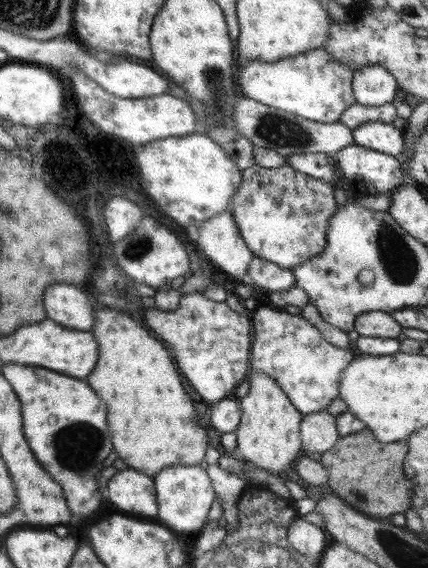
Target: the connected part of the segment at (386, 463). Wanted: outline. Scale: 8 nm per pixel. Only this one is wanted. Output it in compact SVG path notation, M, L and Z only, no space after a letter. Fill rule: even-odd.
M363 428L351 436L338 437L337 442L327 452L321 453L319 463L327 471L328 488L357 512L372 518L404 514L409 510L409 482L403 478L401 464L407 452L405 442L381 444L373 434ZM391 468L391 476L387 474Z

